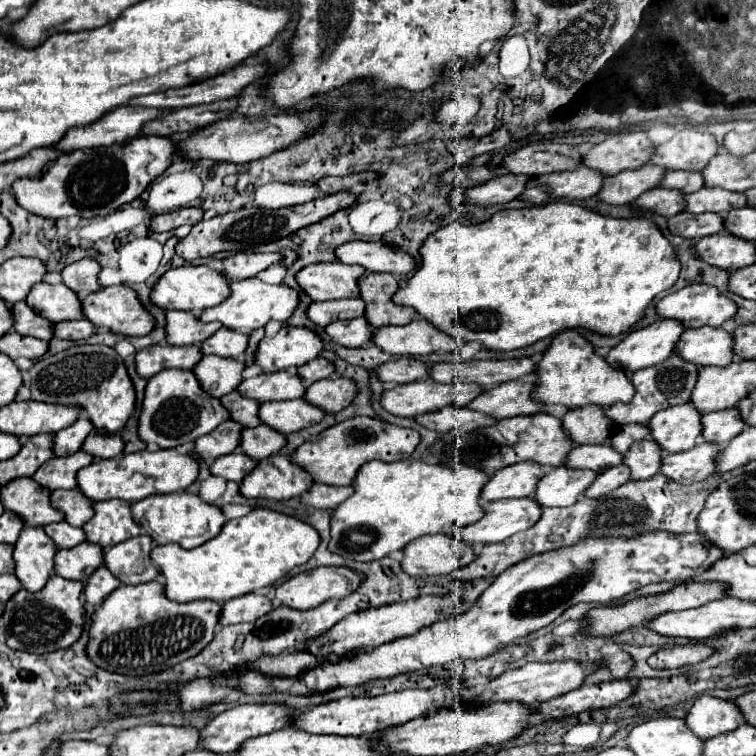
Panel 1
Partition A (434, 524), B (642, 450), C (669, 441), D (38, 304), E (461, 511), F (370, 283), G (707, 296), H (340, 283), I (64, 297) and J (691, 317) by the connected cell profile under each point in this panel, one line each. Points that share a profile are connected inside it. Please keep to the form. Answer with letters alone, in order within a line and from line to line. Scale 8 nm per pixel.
A E
B
C
D I
F
G J
H

